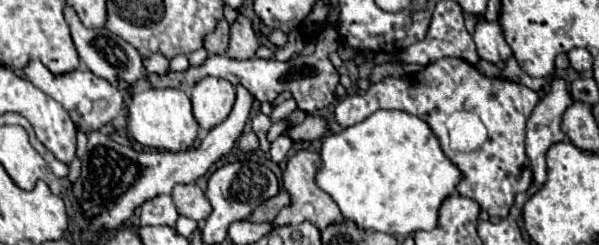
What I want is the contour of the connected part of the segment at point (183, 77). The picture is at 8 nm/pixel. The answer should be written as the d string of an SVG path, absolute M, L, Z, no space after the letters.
M326 28L316 44L314 54L310 56L296 56L288 62L276 62L276 60L262 60L262 58L248 58L248 60L236 60L236 58L228 58L228 56L218 56L218 54L210 54L202 64L198 66L188 66L182 72L172 72L168 70L166 74L148 74L146 76L146 84L150 88L182 88L182 86L194 86L196 82L200 82L206 76L218 76L224 78L228 82L232 82L234 86L242 84L244 88L248 88L248 92L258 100L258 102L266 102L266 100L274 100L280 92L290 90L292 98L296 100L298 108L306 114L312 114L316 110L322 110L326 106L330 106L336 100L336 84L338 84L338 72L330 62L330 52L336 52L340 42L340 34L334 28Z

